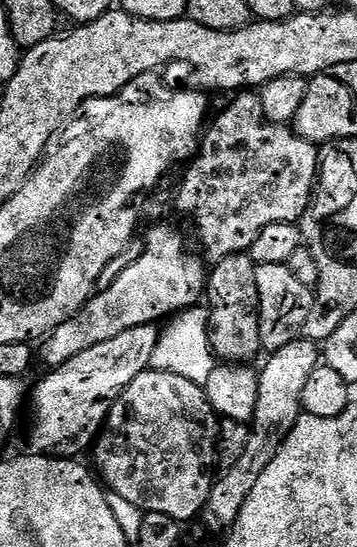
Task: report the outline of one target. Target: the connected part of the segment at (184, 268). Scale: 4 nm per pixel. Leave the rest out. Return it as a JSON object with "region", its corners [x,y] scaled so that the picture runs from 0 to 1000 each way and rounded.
{"region":[[[434,415],[412,430],[412,461],[370,488],[356,488],[300,527],[291,523],[255,548],[193,587],[160,594],[160,601],[118,622],[120,656],[134,673],[165,671],[182,660],[216,653],[216,645],[238,645],[238,638],[261,638],[261,631],[283,631],[283,623],[305,623],[328,616],[328,609],[350,609],[350,601],[373,601],[409,590],[443,592],[465,576],[482,578],[549,559],[577,530],[580,503],[552,481],[535,481],[529,468],[515,466],[513,437],[479,415]]]}

